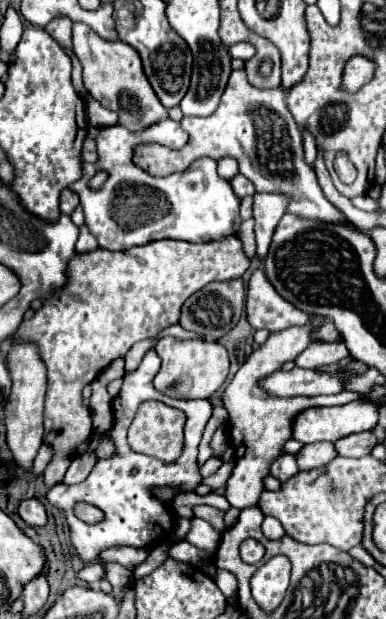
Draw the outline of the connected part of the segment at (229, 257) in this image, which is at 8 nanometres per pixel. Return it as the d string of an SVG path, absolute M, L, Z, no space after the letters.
M237 235L198 244L182 240L160 240L150 242L144 248L130 248L124 252L96 250L72 258L68 266L68 284L62 290L54 292L54 296L44 302L34 318L22 322L16 332L20 340L32 340L40 346L42 360L46 364L48 420L44 422L44 442L56 450L52 462L44 470L44 484L48 488L62 482L64 472L70 466L70 456L76 452L76 446L88 440L92 434L90 410L82 406L82 388L90 384L110 362L114 362L118 356L124 356L134 342L154 338L162 328L176 324L184 300L196 290L212 280L242 278L248 268L250 258L244 254L242 240Z

